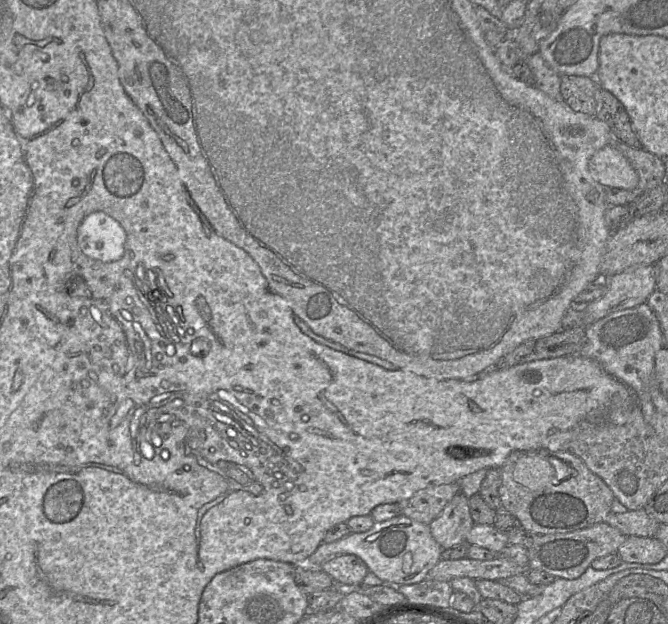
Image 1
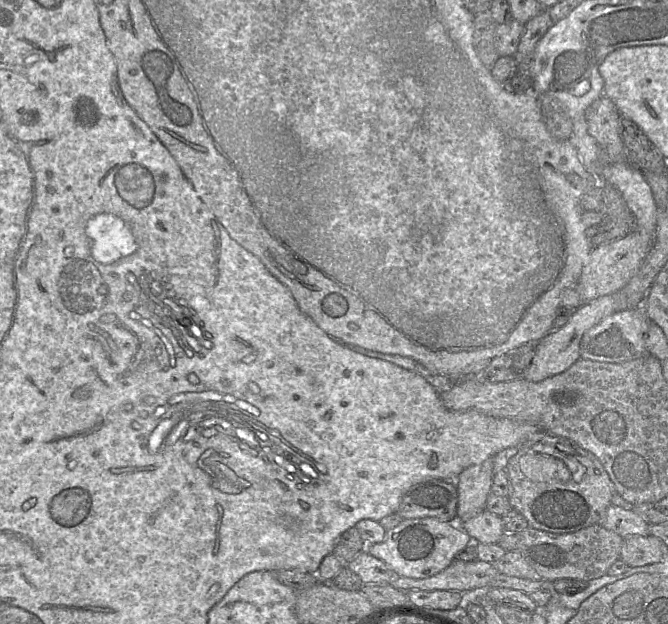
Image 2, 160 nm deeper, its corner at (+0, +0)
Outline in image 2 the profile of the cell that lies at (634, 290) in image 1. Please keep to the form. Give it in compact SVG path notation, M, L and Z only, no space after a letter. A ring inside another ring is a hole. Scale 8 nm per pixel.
M613 294L601 296L577 308L570 320L562 327L552 329L543 339L535 344L534 357L524 374L531 382L539 382L570 368L580 357L580 342L584 334L604 318L614 314Z

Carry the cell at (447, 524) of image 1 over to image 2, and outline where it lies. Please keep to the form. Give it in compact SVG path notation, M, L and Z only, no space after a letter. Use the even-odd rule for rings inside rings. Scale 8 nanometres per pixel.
M494 457L465 468L457 477L458 503L456 517L458 525L485 510L486 500L491 493Z

